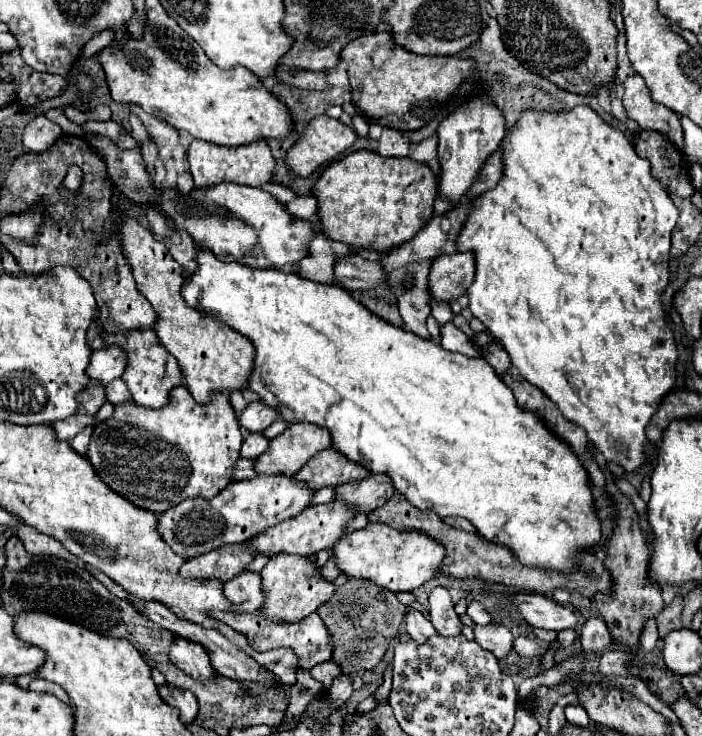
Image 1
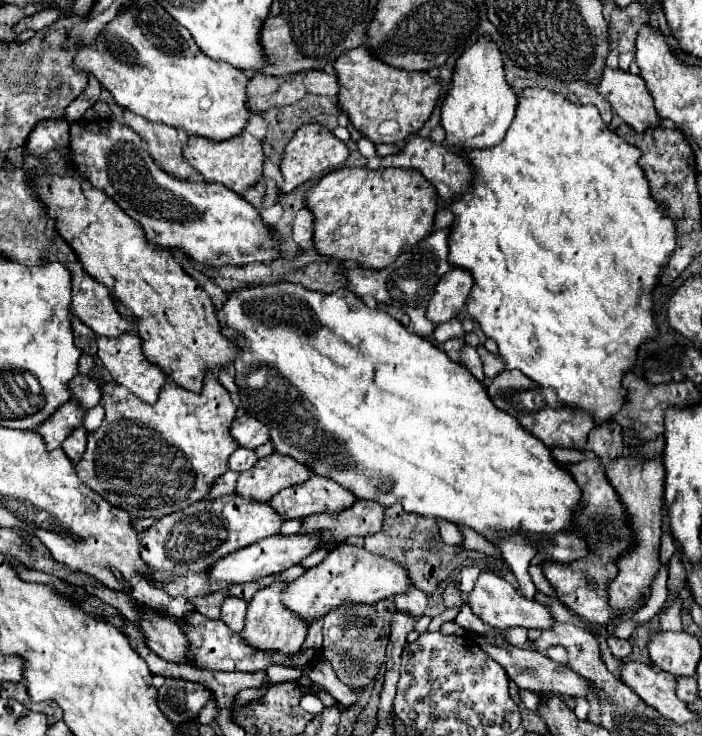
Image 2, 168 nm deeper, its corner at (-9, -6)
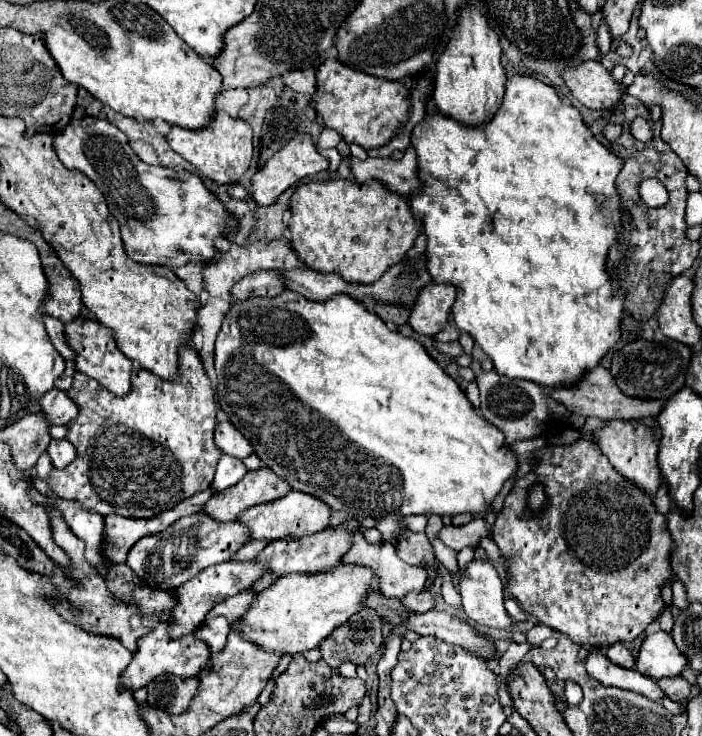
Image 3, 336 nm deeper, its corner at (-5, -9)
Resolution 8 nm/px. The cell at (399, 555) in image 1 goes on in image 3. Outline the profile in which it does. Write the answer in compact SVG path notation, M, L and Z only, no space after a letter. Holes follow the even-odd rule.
M344 564L316 572L316 574L286 574L280 576L270 588L266 588L262 594L256 596L250 610L242 616L242 634L248 636L248 640L256 642L264 650L270 652L282 652L282 654L298 654L306 652L310 648L316 648L336 626L346 622L352 614L358 612L364 598L368 598L370 590L374 590L374 574L366 566L356 564Z

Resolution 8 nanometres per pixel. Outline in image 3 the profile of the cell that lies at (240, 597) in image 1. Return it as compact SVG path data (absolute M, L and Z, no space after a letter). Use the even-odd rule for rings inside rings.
M216 616L216 618L206 618L202 628L196 630L196 636L208 642L212 652L220 652L226 644L228 632L230 632L230 622L224 616Z

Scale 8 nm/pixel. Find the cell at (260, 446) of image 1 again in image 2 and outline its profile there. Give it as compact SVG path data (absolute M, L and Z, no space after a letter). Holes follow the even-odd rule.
M238 447L230 459L228 459L228 469L236 471L236 473L242 473L242 471L248 471L250 467L254 467L254 463L258 461L256 453L250 451L250 449L244 449L244 447Z

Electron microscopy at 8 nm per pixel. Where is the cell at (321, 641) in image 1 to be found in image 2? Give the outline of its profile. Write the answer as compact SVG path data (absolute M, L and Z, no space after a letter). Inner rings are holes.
M192 611L188 617L186 617L186 627L184 627L184 619L180 621L182 623L182 631L184 631L184 637L188 641L188 653L186 653L186 659L190 665L198 667L198 669L208 669L208 671L246 671L246 673L256 673L256 671L264 671L268 669L272 663L276 665L284 665L284 667L304 667L306 663L314 661L314 657L318 657L320 653L314 651L314 649L308 649L308 651L300 651L292 657L286 657L286 655L272 655L272 653L264 653L264 651L256 651L254 647L248 647L242 637L238 633L232 633L220 619L212 621L212 619L206 619L204 615Z

